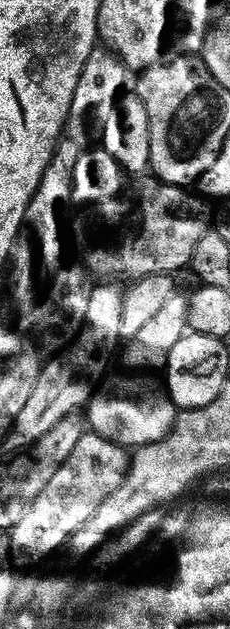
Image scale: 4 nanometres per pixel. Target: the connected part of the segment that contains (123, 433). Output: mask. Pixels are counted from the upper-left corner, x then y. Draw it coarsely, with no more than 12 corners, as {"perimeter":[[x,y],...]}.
{"perimeter":[[114,378],[84,407],[93,433],[137,448],[173,428],[161,385]]}

